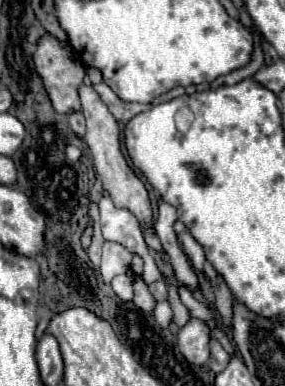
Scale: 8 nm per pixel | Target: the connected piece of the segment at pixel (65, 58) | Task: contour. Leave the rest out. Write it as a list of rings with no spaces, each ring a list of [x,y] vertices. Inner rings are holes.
[[[42,36],[34,54],[34,66],[44,80],[44,88],[54,110],[60,114],[78,112],[78,86],[84,76],[84,66],[80,60],[72,52],[64,50],[56,38]]]

